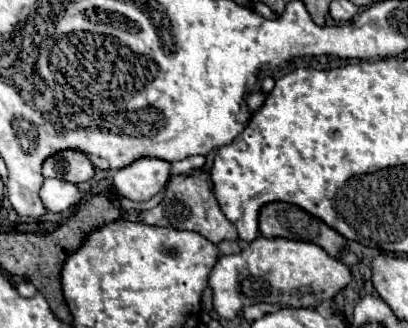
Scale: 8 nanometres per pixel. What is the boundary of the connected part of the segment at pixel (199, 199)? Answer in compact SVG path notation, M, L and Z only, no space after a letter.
M192 170L190 174L176 174L170 178L168 186L166 186L166 194L162 198L162 202L146 212L138 214L140 222L144 224L156 224L156 226L164 226L164 228L174 228L174 230L192 230L202 234L204 238L208 238L214 244L220 244L222 240L236 240L238 232L234 228L234 224L224 216L224 212L220 210L216 196L208 184L208 176L204 170Z

